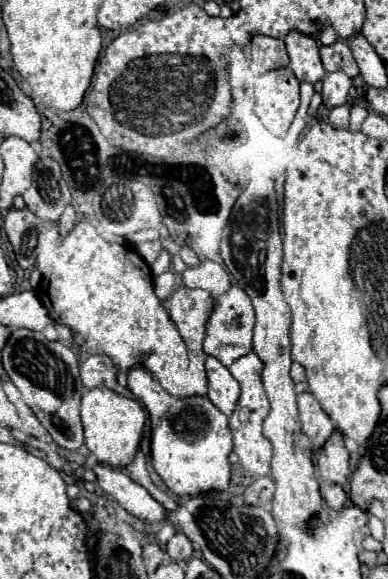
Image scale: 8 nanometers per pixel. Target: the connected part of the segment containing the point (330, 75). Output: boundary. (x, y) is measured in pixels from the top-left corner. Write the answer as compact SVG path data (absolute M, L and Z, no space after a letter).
M343 70L327 72L323 78L323 90L321 90L325 104L331 108L345 104L349 88L351 88L351 76L347 76Z

